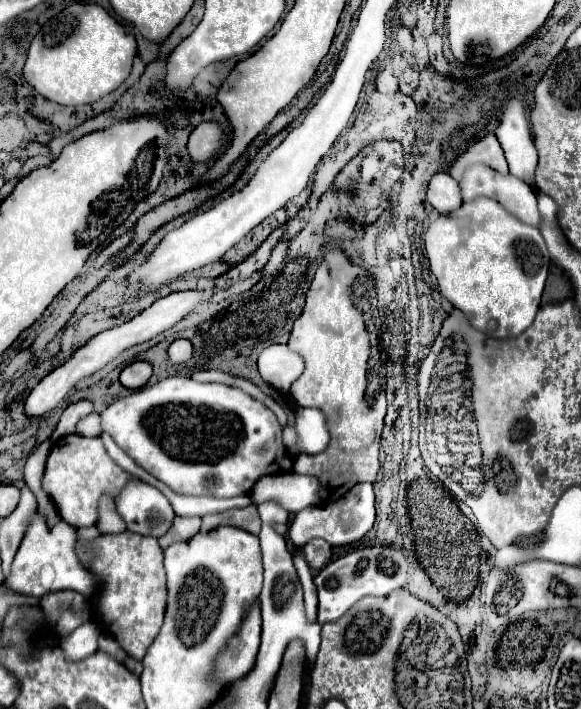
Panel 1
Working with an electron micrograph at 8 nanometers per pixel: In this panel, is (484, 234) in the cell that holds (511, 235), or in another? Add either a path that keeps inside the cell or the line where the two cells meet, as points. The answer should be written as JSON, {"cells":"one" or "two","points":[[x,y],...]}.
{"cells":"one","points":[[497,236]]}

